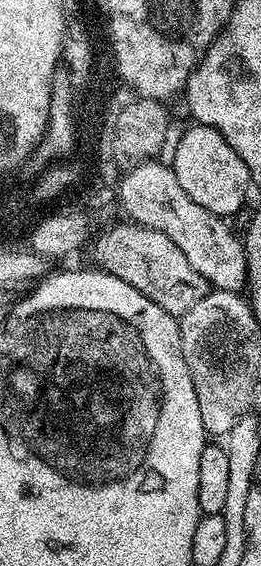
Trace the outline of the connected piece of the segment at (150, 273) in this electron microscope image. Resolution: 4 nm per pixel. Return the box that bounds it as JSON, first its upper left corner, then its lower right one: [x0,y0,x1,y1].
[94,222,212,318]

